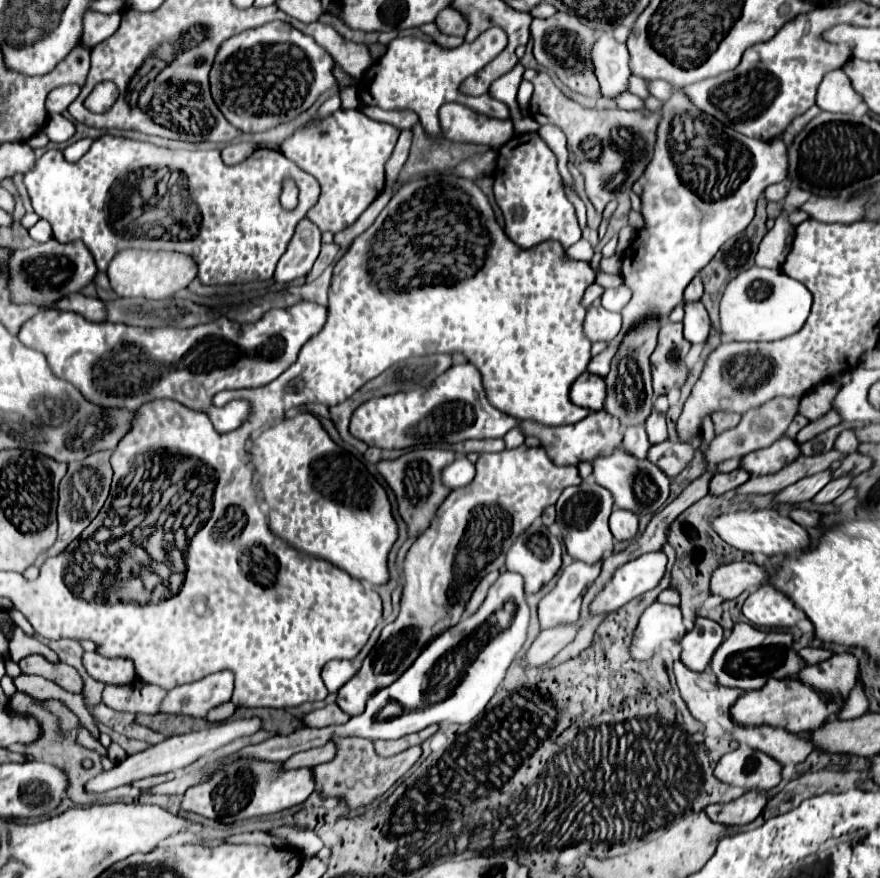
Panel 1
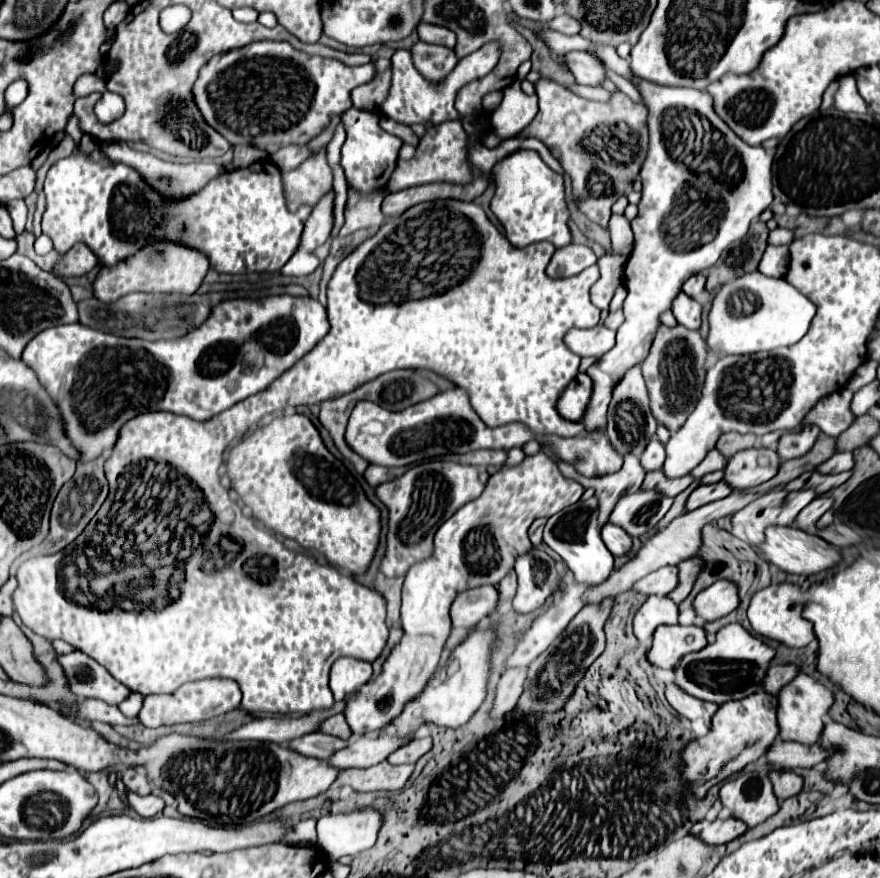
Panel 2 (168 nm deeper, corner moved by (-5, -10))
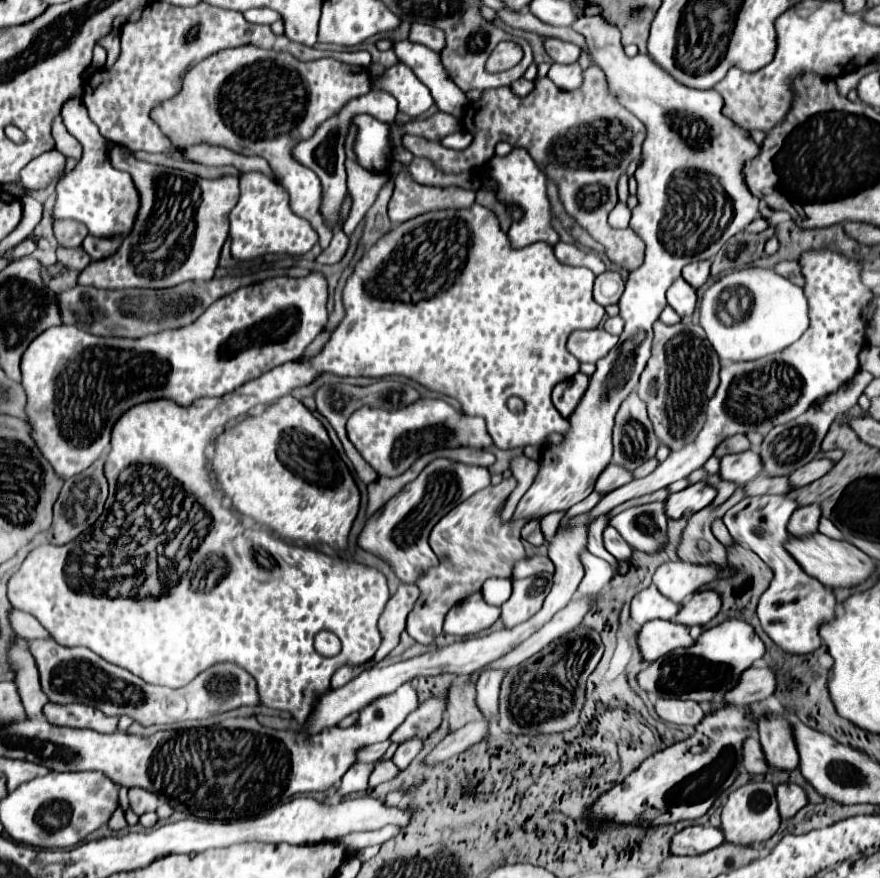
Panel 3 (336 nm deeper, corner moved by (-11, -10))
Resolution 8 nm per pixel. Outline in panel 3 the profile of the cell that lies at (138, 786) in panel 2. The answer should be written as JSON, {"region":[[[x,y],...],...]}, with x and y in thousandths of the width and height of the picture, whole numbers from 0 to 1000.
{"region":[[[159,897],[145,900],[145,913],[152,927],[161,929],[166,925],[175,925],[180,920],[180,907],[173,902],[164,902]]]}

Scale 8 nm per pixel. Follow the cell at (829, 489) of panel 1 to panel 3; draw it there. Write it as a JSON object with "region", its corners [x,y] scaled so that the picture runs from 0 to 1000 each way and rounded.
{"region":[[[927,574],[907,579],[895,595],[895,608],[905,613],[923,610],[930,606],[930,592],[932,592],[932,579]]]}

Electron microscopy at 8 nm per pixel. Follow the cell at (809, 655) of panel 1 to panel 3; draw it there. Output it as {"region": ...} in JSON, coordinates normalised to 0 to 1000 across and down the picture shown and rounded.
{"region":[[[852,759],[841,768],[841,777],[823,790],[823,800],[834,804],[868,800],[870,795],[877,793],[880,784],[882,784],[882,770],[877,768],[875,761]]]}

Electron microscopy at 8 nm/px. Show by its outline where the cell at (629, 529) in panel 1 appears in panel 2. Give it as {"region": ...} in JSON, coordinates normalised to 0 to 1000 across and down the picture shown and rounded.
{"region":[[[693,595],[686,597],[686,601],[684,601],[684,615],[689,617],[691,626],[698,633],[707,633],[718,624],[718,610],[709,601],[693,597]]]}

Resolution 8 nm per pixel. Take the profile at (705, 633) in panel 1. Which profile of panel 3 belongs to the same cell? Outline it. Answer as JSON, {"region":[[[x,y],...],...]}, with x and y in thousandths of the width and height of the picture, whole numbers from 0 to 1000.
{"region":[[[741,706],[730,713],[725,720],[725,738],[734,754],[743,754],[745,749],[759,745],[759,740],[784,736],[786,727],[782,715],[768,708],[750,708]]]}

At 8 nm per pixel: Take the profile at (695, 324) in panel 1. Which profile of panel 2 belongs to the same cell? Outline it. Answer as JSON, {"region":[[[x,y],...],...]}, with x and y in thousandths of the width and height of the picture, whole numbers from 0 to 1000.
{"region":[[[777,333],[770,335],[770,339],[766,342],[766,349],[764,349],[764,355],[770,364],[770,369],[784,374],[784,376],[795,376],[795,369],[798,369],[798,349],[780,337]]]}

